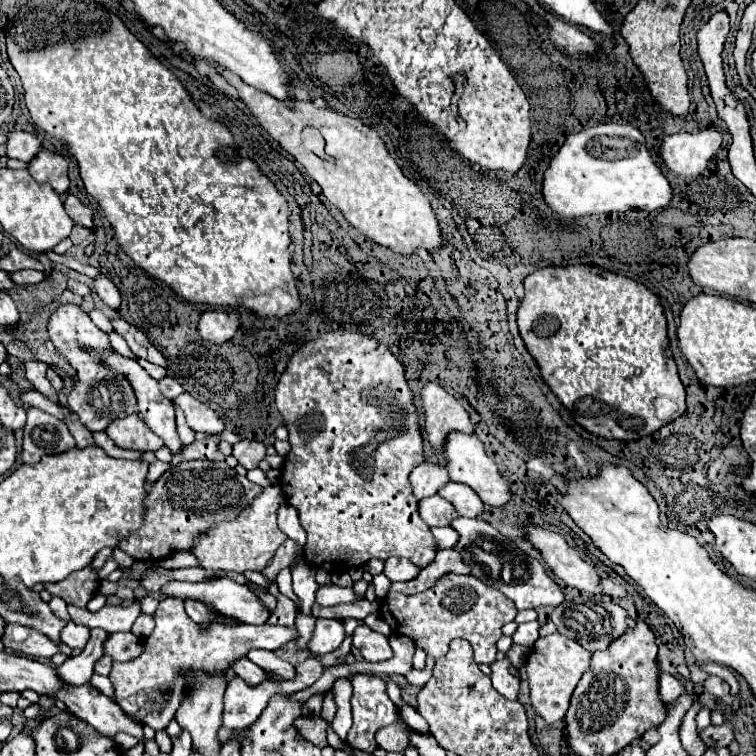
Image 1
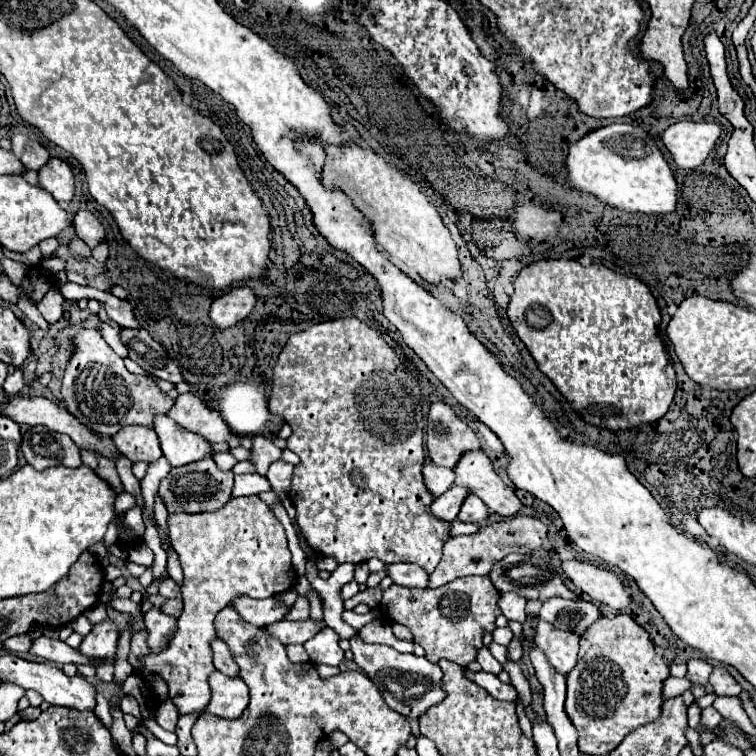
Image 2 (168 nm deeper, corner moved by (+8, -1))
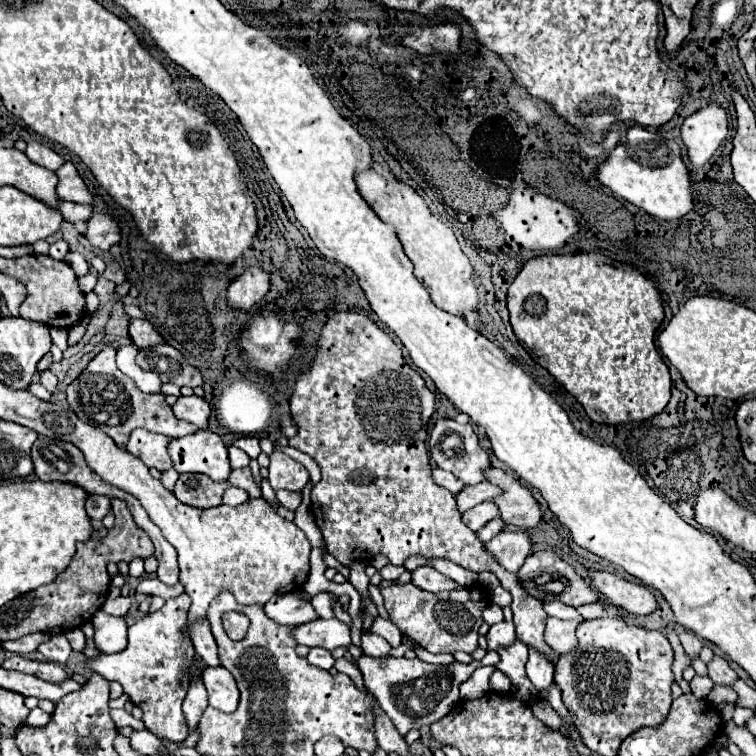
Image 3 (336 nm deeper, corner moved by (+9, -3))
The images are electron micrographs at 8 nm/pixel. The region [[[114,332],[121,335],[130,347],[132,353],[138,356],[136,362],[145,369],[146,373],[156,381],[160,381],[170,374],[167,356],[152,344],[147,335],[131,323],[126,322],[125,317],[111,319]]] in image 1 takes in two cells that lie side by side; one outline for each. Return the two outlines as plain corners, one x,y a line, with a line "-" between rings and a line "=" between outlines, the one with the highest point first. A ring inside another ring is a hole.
124,316
118,319
111,319
111,325
113,325
114,332
126,340
132,353
135,353
139,359
146,359
146,361
154,363
154,365
159,365
160,367
169,367
167,356
161,350
158,350
155,344
149,341
145,333
131,323
126,322
=
137,359
136,362
140,367
145,369
146,373
150,375
153,379
156,379
156,381
160,381
165,376
168,376
170,374
169,368
160,367
159,365
154,365
154,363
150,363
149,361
146,361
146,359

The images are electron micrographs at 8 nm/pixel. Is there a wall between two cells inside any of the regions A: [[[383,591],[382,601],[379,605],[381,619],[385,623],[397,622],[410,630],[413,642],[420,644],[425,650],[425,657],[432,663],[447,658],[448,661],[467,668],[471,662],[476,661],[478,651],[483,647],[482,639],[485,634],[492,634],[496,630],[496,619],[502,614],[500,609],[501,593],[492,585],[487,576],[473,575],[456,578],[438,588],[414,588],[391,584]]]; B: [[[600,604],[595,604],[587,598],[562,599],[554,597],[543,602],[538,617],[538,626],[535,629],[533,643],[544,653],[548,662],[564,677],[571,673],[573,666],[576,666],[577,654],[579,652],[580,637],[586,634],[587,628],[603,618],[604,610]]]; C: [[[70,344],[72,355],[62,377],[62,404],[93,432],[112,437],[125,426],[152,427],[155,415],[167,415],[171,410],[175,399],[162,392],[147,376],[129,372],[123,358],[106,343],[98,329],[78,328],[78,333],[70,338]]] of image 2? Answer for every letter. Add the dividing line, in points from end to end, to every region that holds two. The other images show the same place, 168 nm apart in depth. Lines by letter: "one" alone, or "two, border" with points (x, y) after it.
A: one
B: two, border (539, 620), (550, 622), (563, 630), (571, 630), (579, 637)
C: one

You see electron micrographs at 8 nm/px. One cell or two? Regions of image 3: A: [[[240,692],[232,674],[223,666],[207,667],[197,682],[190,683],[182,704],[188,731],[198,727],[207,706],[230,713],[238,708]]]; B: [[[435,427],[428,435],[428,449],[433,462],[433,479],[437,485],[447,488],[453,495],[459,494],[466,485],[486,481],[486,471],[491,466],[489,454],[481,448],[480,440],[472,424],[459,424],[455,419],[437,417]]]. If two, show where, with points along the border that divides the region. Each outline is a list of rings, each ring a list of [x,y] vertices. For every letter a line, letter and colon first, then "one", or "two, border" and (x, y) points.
A: two, border (200, 676), (206, 688), (208, 704)
B: two, border (433, 466), (447, 469), (466, 484)

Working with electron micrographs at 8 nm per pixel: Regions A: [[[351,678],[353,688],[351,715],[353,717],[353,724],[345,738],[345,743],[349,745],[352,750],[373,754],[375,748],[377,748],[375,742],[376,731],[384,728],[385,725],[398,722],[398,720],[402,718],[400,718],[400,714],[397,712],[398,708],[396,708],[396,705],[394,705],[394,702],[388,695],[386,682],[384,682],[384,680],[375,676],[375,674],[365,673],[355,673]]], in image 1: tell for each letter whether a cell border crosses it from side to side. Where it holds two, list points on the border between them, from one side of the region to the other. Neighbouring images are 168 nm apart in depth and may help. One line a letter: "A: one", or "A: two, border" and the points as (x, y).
A: one

